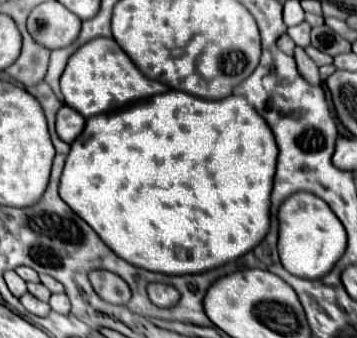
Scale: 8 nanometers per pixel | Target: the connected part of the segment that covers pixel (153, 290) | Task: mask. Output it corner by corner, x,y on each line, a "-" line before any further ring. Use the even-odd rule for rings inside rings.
152,282
152,284
148,284
148,298
152,304
156,304
160,308
170,308
170,306
178,304
180,294
178,294
178,290
174,290
168,284

